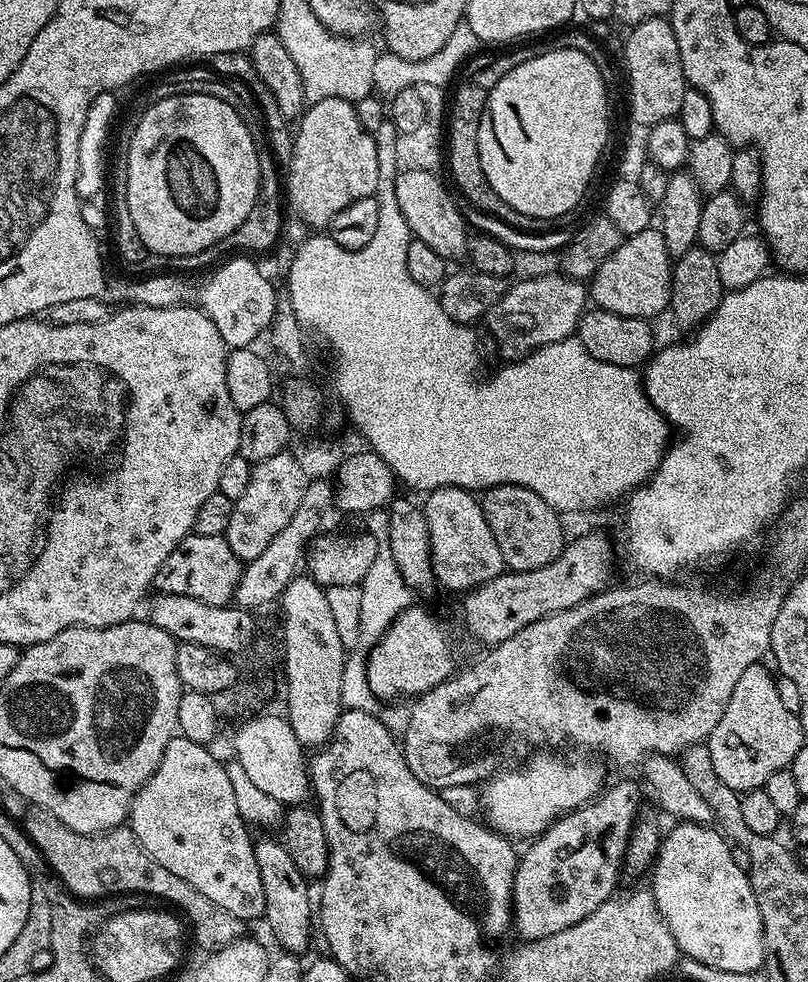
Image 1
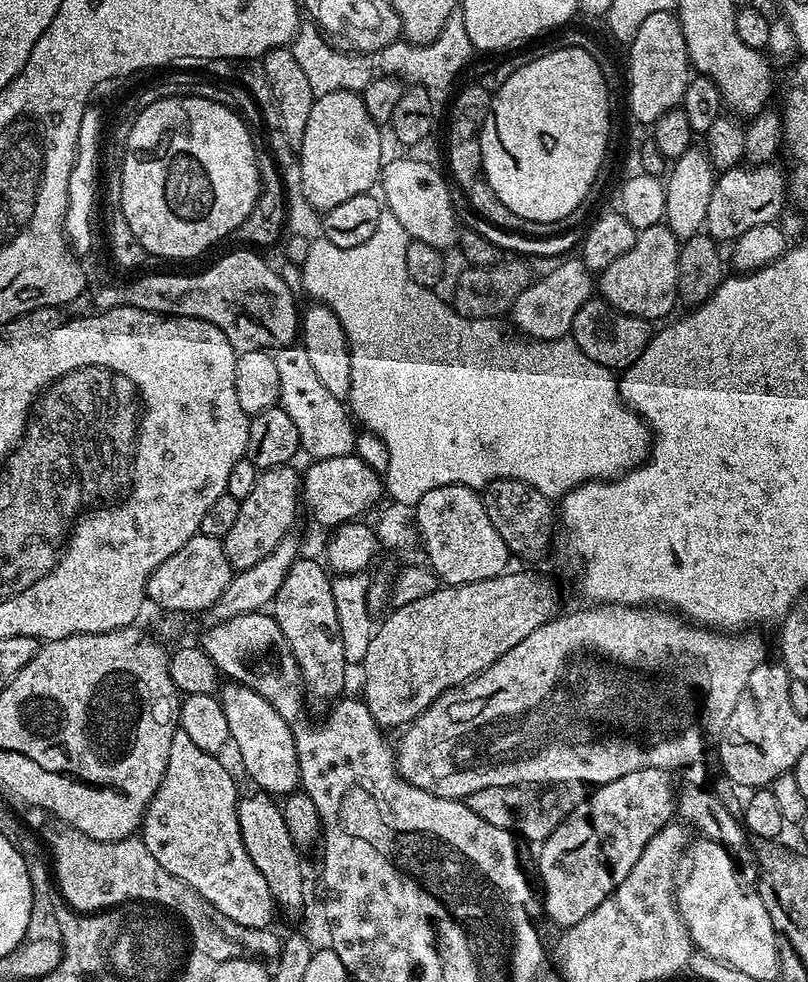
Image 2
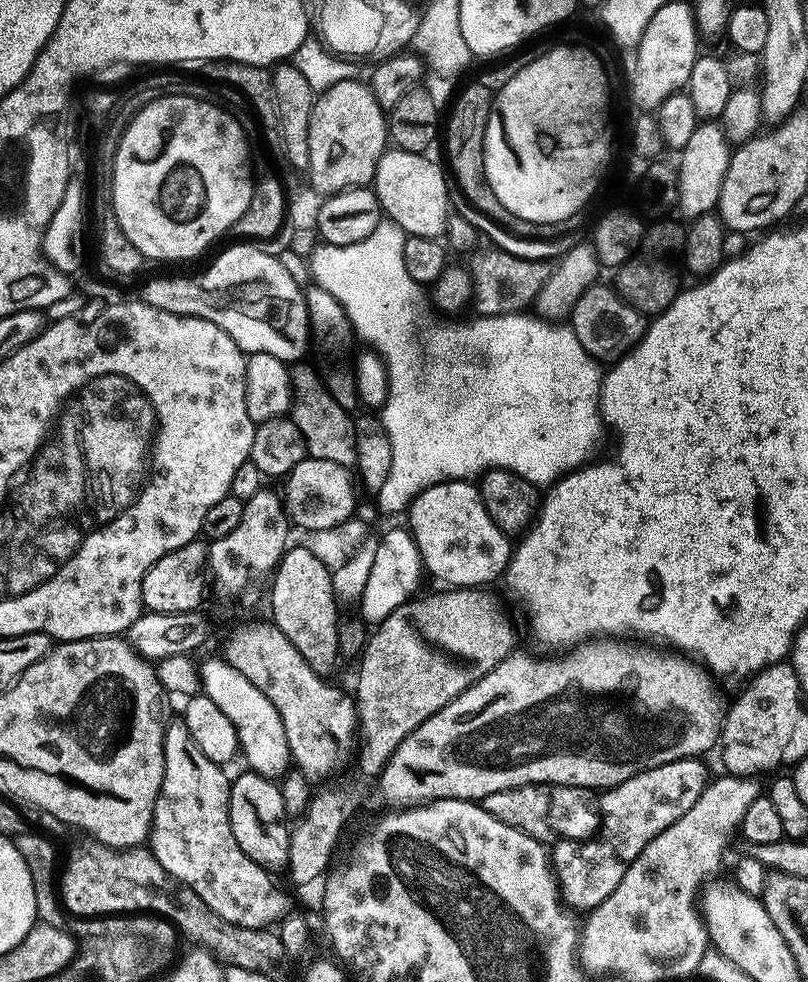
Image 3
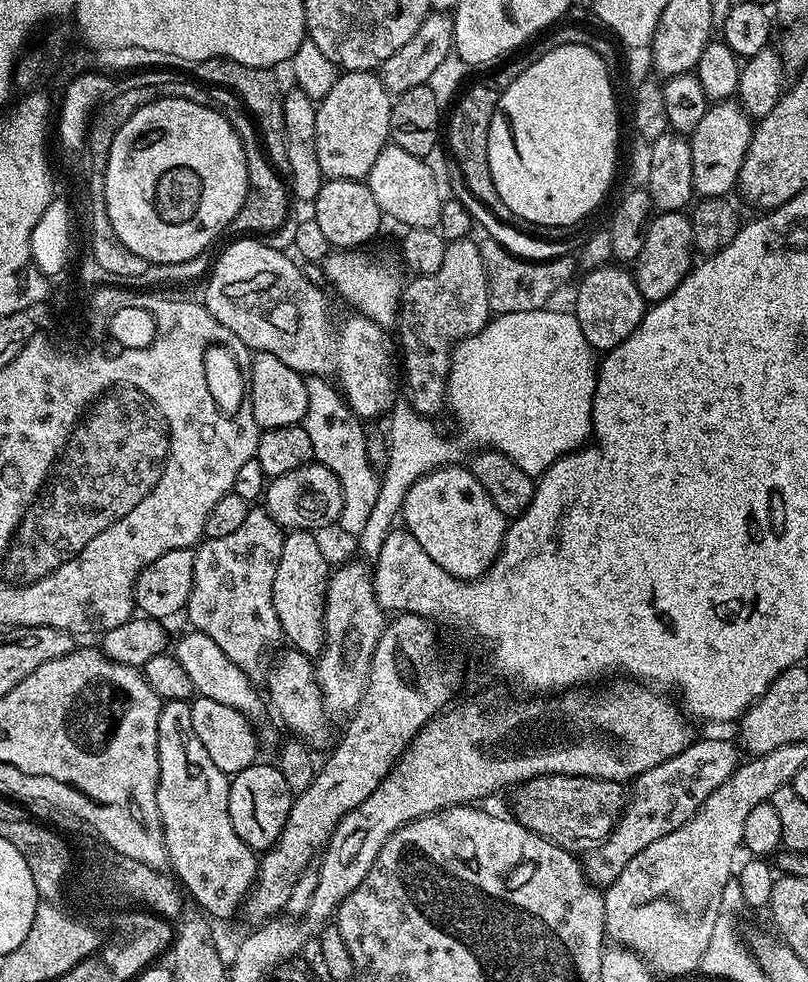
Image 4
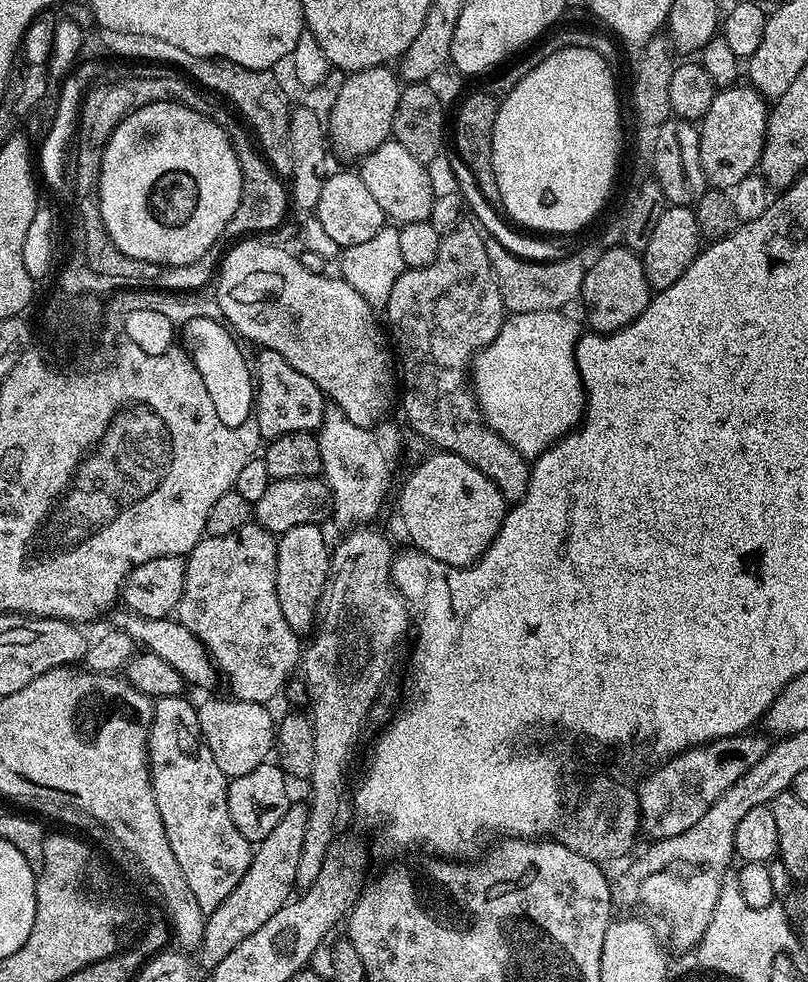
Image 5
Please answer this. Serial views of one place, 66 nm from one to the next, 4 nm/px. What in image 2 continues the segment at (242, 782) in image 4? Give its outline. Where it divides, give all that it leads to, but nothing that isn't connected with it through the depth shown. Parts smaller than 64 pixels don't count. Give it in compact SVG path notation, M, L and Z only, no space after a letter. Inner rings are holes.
M252 790L249 796L239 797L236 814L242 846L246 846L250 862L254 862L262 878L266 878L266 886L270 886L272 903L281 913L298 911L304 904L304 868L300 865L302 852L286 830L281 805L269 793Z

